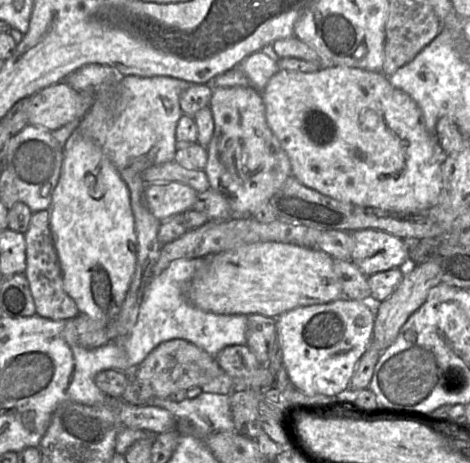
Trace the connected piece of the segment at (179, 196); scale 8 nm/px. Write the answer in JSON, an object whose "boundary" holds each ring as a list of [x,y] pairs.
{"boundary":[[[178,181],[150,183],[145,188],[145,202],[150,212],[160,221],[193,208],[198,192]]]}

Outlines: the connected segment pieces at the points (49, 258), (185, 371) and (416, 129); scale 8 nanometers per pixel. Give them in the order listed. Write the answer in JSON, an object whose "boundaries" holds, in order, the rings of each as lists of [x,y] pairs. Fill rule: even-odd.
{"boundaries":[[[[49,210],[34,212],[31,216],[29,227],[24,233],[26,242],[25,276],[34,299],[35,314],[54,321],[71,319],[79,314],[79,310],[75,301],[63,288],[61,266],[54,247],[49,221]]],[[[172,339],[156,346],[134,369],[134,378],[141,384],[148,384],[157,398],[168,398],[178,390],[201,387],[225,373],[216,359],[196,345],[183,340]]],[[[325,66],[315,72],[279,70],[261,91],[265,104],[267,123],[287,153],[294,175],[302,184],[334,199],[383,209],[399,214],[425,214],[435,206],[442,190],[442,165],[445,153],[434,133],[427,129],[417,103],[404,91],[395,88],[387,75],[347,66]]]]}

